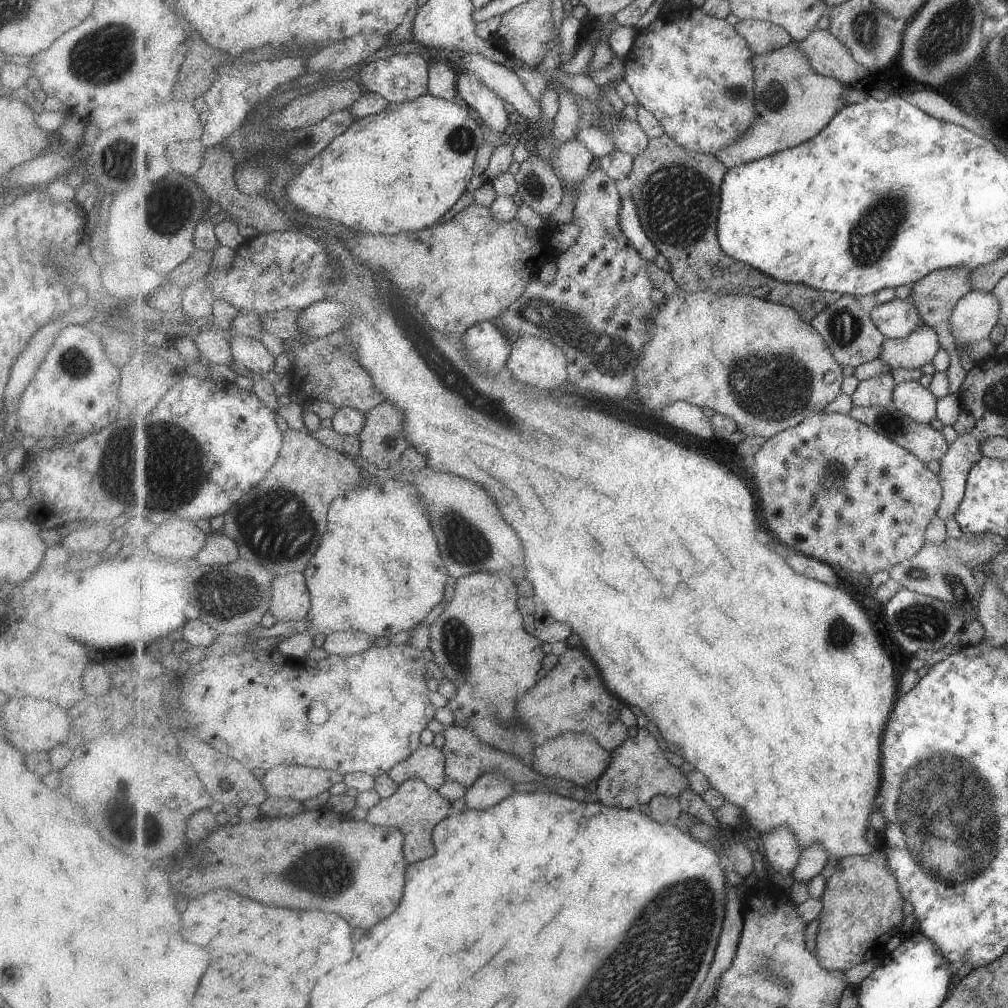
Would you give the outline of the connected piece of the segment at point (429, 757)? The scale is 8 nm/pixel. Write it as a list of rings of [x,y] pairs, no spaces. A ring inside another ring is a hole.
[[[421,745],[407,760],[395,765],[388,773],[402,785],[409,779],[423,779],[439,790],[447,782],[445,754],[433,745]]]

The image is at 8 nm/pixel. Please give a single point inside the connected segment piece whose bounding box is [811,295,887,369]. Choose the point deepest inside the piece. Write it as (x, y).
(850, 331)

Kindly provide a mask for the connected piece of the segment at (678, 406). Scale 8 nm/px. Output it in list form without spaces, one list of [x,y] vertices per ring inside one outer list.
[[[678,400],[659,412],[663,412],[663,418],[675,428],[693,432],[701,438],[711,438],[715,434],[712,417],[707,416],[703,407],[699,405],[691,404],[686,400]]]

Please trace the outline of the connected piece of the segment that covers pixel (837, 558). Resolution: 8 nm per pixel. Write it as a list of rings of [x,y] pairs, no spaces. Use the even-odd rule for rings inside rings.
[[[817,413],[813,416],[807,417],[802,423],[799,423],[797,426],[788,428],[787,430],[781,431],[779,434],[776,434],[774,437],[768,439],[768,441],[764,444],[764,447],[756,454],[755,456],[755,468],[754,468],[754,476],[753,480],[757,486],[758,496],[759,496],[759,504],[761,504],[761,514],[763,514],[765,522],[768,524],[769,529],[768,532],[772,535],[773,540],[778,542],[783,542],[787,546],[795,549],[797,553],[803,553],[804,555],[813,557],[814,559],[819,559],[821,561],[825,561],[829,563],[836,572],[844,571],[847,574],[854,576],[854,574],[858,574],[861,577],[864,574],[867,574],[870,578],[879,571],[890,571],[893,567],[897,566],[899,563],[902,563],[904,560],[913,558],[918,554],[919,551],[926,545],[926,532],[930,527],[932,520],[938,516],[939,510],[939,502],[941,502],[942,497],[942,488],[939,487],[940,480],[938,473],[931,472],[929,468],[927,468],[927,463],[924,460],[921,460],[918,456],[915,456],[915,453],[909,452],[906,448],[903,448],[899,443],[896,443],[894,440],[891,440],[890,437],[883,436],[882,433],[878,433],[867,424],[859,422],[857,419],[854,419],[849,414],[842,415],[839,413]]]

